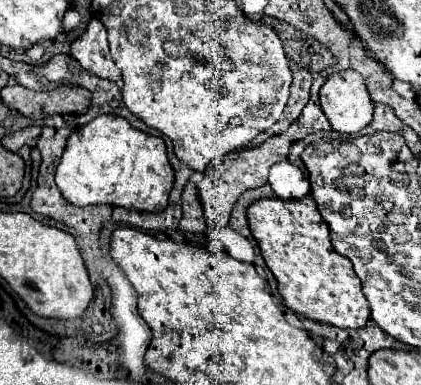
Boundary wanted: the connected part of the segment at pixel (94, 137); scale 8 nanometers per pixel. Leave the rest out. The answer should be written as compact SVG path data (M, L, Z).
M102 114L76 128L56 168L56 186L76 206L112 204L130 210L162 212L174 184L164 140L136 130L122 116Z

